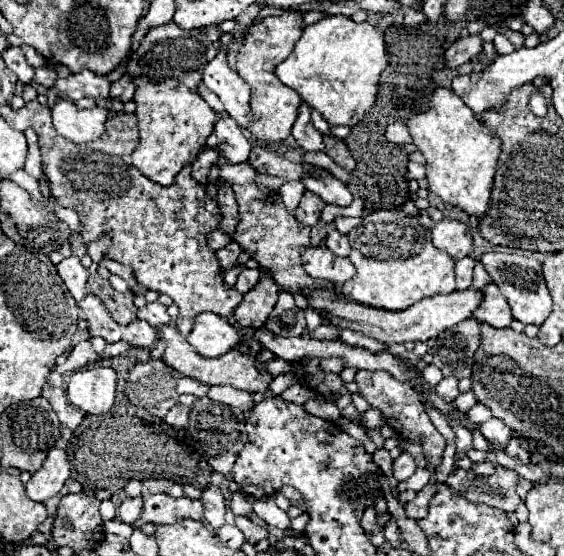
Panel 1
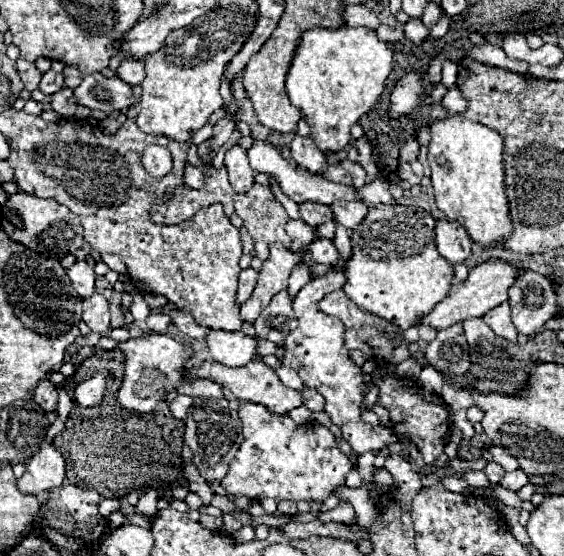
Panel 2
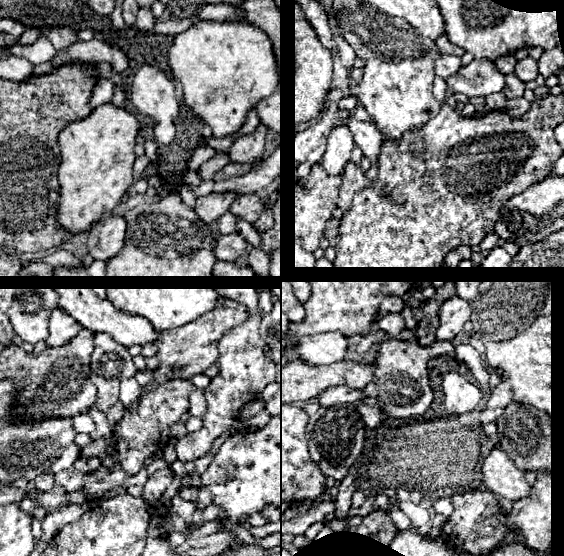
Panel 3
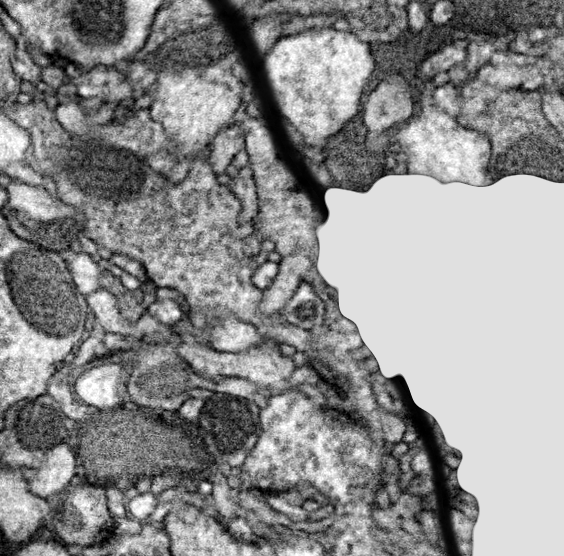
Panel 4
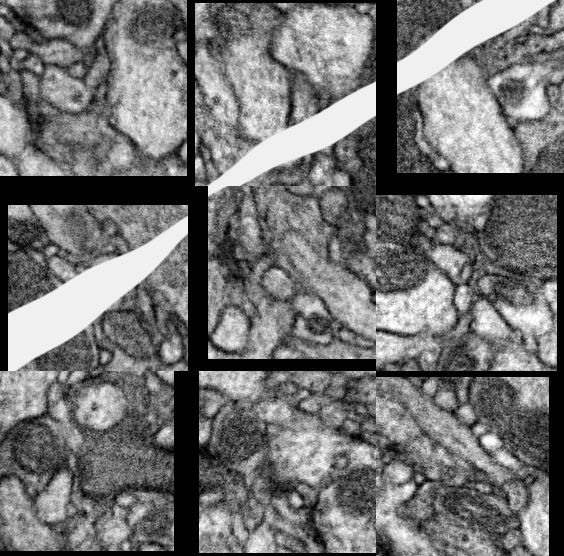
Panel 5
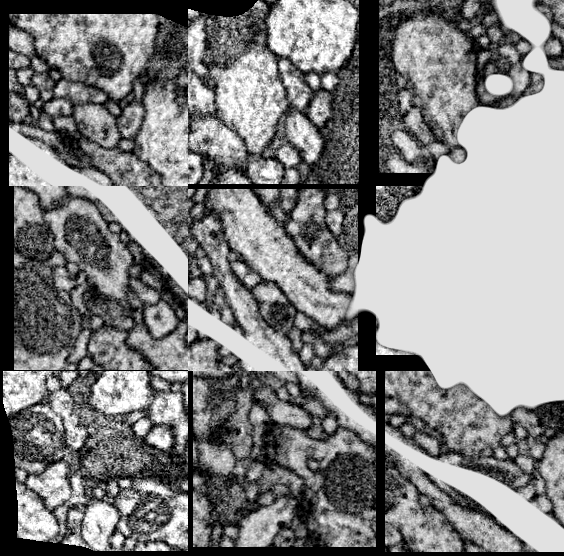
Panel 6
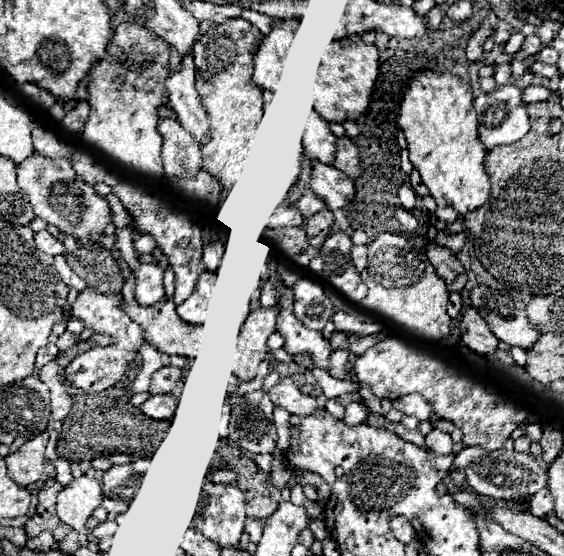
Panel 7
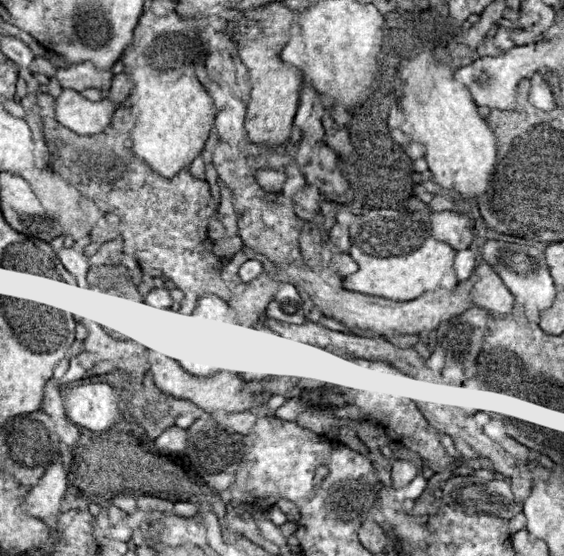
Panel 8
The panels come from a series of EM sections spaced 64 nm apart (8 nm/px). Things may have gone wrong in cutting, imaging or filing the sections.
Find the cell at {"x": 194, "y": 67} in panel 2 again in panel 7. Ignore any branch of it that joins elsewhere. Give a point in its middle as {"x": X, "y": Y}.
{"x": 119, "y": 146}

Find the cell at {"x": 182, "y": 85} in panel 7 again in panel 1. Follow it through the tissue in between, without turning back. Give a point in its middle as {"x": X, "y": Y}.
{"x": 234, "y": 145}

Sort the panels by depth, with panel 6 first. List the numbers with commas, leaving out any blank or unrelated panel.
6, 7, 5, 8, 1, 4, 3, 2

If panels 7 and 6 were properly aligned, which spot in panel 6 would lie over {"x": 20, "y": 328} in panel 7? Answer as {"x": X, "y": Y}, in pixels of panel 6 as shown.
{"x": 34, "y": 362}

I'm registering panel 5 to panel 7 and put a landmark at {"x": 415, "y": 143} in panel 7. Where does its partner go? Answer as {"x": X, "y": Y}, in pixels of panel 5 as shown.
{"x": 431, "y": 117}

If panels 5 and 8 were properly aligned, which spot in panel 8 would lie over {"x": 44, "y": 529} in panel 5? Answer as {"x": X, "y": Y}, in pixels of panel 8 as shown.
{"x": 38, "y": 524}

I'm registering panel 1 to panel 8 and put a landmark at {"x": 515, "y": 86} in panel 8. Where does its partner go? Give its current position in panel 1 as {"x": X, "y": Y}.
{"x": 514, "y": 91}

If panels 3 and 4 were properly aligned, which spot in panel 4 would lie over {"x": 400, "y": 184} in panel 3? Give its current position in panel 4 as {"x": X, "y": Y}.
{"x": 188, "y": 189}

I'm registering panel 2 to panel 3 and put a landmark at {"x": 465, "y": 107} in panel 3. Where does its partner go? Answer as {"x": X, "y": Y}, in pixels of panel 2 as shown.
{"x": 110, "y": 118}

